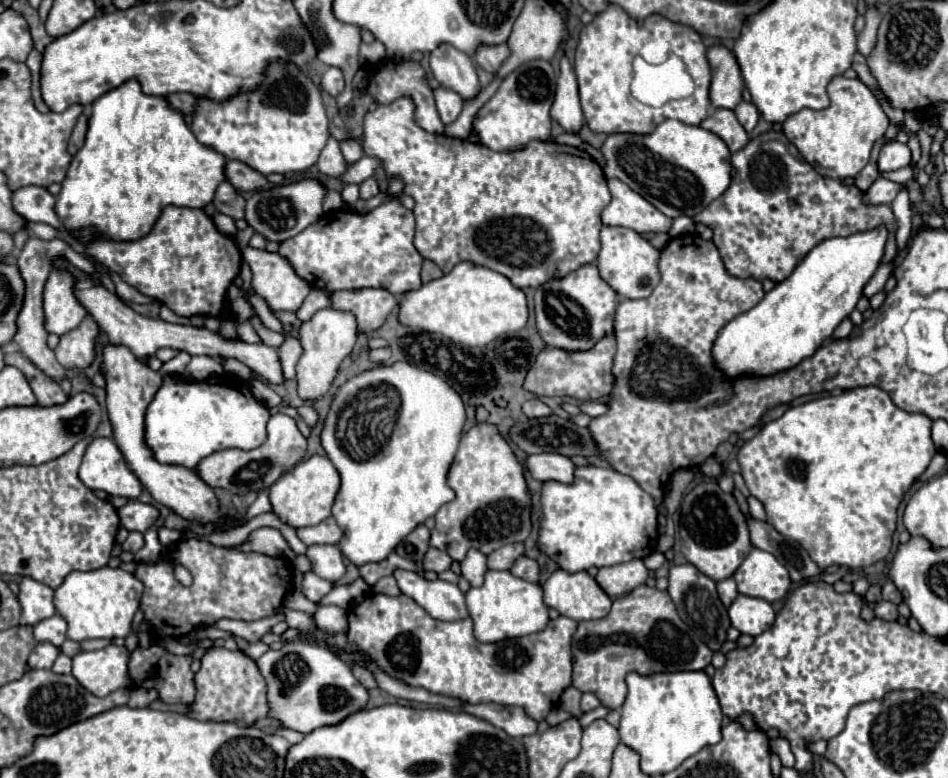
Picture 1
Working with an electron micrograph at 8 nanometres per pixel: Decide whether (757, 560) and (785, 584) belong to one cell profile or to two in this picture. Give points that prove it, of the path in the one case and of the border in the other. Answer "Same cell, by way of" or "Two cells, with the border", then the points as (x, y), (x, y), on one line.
Same cell, by way of (781, 584)

